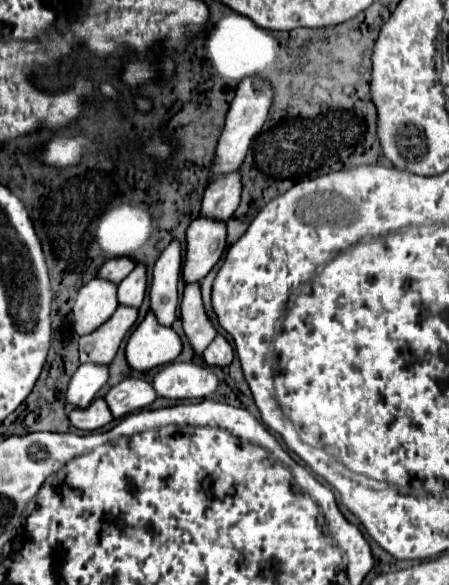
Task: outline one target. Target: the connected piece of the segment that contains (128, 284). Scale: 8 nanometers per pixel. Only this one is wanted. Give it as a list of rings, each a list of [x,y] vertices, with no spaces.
[[[136,264],[136,268],[118,284],[118,302],[126,306],[140,306],[148,288],[146,264]]]

